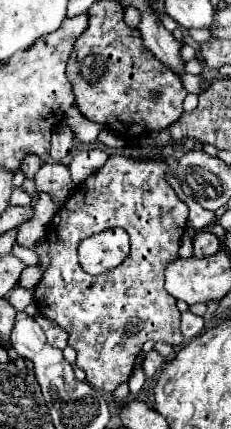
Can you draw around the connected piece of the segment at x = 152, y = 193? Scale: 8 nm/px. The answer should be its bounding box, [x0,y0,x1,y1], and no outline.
[34,155,188,393]

